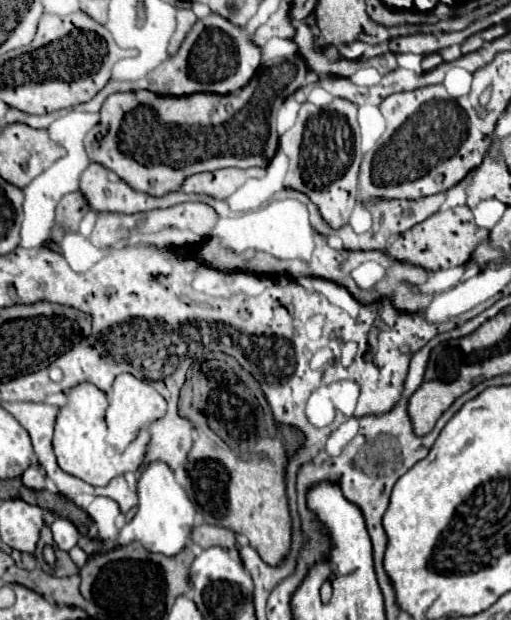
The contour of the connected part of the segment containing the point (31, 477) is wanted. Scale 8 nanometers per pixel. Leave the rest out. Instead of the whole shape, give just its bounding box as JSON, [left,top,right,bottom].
[21,467,45,491]

